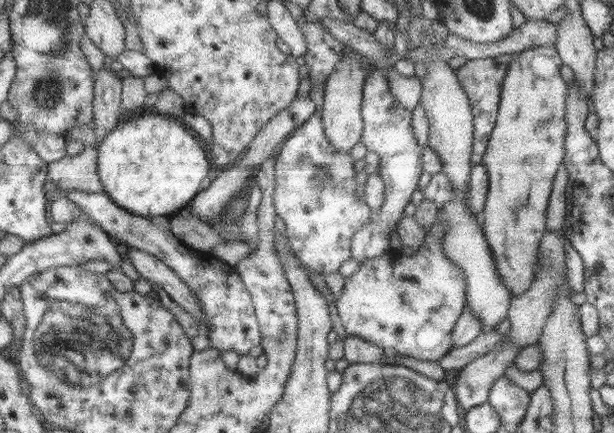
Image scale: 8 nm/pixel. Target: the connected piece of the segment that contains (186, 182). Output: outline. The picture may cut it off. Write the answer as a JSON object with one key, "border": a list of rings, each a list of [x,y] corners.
{"border":[[[148,109],[138,111],[136,119],[123,119],[114,131],[108,133],[106,139],[98,145],[98,165],[105,192],[112,197],[112,201],[144,217],[173,215],[184,209],[200,193],[200,187],[212,169],[205,142],[192,135],[182,120]]]}

